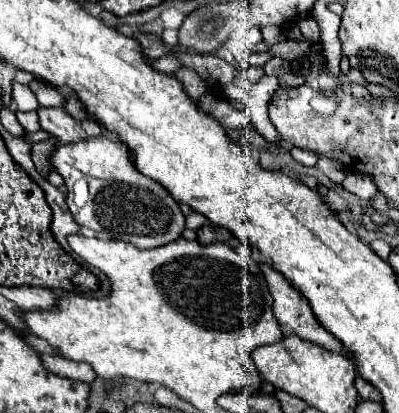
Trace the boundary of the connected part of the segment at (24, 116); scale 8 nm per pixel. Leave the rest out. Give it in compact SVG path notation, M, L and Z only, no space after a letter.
M16 111L16 117L18 117L18 123L20 123L26 131L30 131L30 133L40 131L40 123L38 123L38 115L36 115L36 111L28 111L28 113Z

